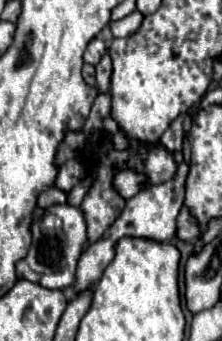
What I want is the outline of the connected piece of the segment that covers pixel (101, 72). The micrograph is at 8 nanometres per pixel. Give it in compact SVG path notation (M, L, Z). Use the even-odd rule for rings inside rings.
M106 54L98 66L96 66L96 88L102 94L102 90L110 90L110 76L112 76L112 64L110 64L110 56Z

